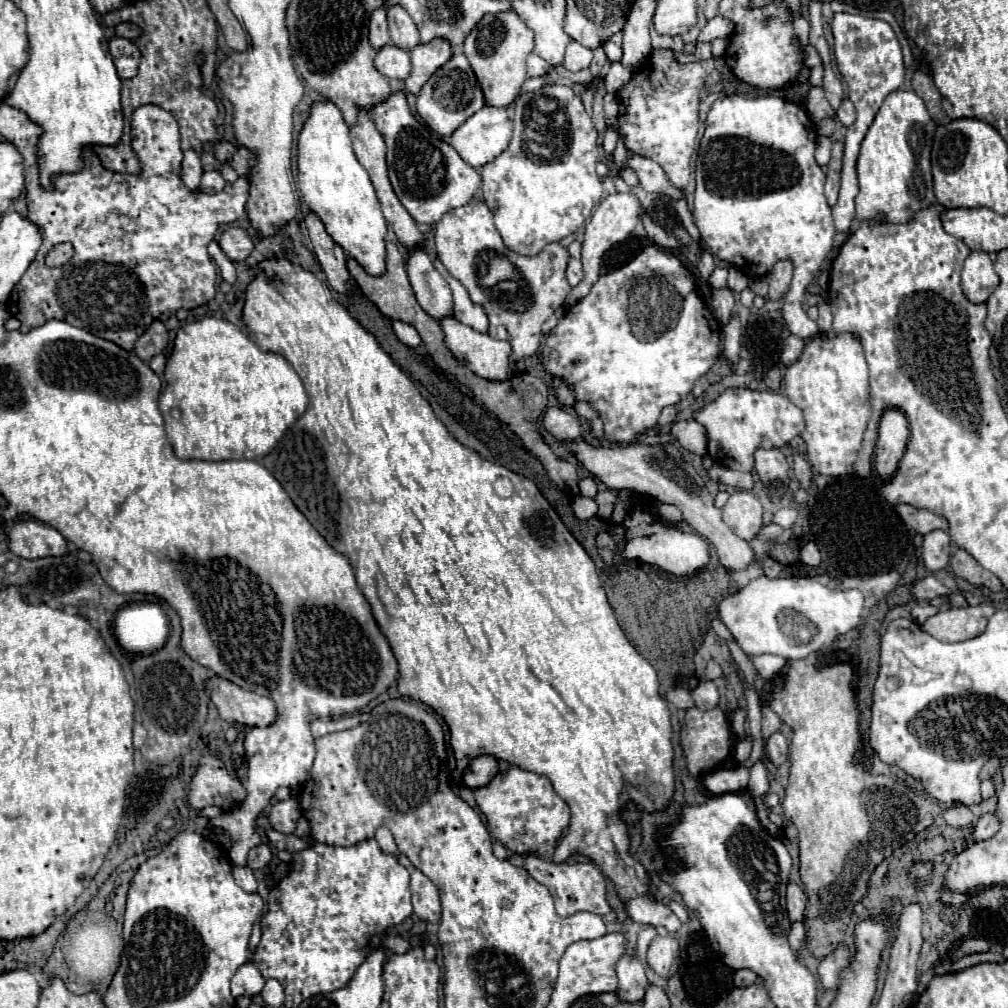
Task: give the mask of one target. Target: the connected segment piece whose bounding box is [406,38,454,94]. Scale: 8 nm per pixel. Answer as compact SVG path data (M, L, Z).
M434 38L428 44L418 44L410 50L412 74L406 78L406 90L418 94L428 78L452 58L452 46L446 38Z

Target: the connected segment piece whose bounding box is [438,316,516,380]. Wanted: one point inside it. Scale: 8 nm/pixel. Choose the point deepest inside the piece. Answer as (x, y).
(488, 358)

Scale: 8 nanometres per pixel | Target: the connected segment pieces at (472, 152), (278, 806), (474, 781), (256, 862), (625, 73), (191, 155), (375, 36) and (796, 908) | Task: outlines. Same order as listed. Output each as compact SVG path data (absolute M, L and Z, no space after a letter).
M514 102L506 108L484 104L450 136L450 144L462 156L464 162L468 162L474 168L480 168L488 164L488 160L494 160L498 154L502 154L508 148L508 142L512 136L512 116L514 116Z
M288 798L284 802L272 804L268 820L270 820L274 830L278 830L282 834L294 834L300 816L302 816L302 810L300 810L298 800L296 798Z
M478 756L464 770L462 782L464 782L464 786L476 790L476 788L482 788L484 784L488 784L488 780L492 780L492 776L496 776L496 772L498 772L496 758L492 758L492 756Z
M260 844L260 846L256 846L256 848L252 848L252 850L248 852L248 862L246 862L246 866L252 868L252 870L260 870L260 868L264 868L264 866L270 862L270 858L272 858L270 848L268 848L266 844Z
M616 62L610 66L610 72L604 76L604 86L612 88L616 92L618 88L622 88L628 82L628 76L632 76L632 72L628 68L624 68L620 62Z
M192 150L184 152L184 160L182 160L182 182L190 188L190 190L198 190L200 184L200 176L202 176L202 164L200 164L200 156Z
M378 8L370 18L370 44L374 50L380 50L382 46L390 44L390 32L386 24L386 10Z
M790 882L788 884L788 896L786 896L786 908L792 922L800 922L804 918L804 906L806 906L806 894L800 884Z

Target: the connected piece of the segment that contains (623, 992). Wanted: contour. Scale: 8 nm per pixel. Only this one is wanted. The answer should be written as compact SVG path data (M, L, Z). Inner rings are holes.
M624 954L616 964L616 972L618 972L618 990L616 990L618 998L630 1004L642 1002L644 992L648 988L648 980L638 958Z

